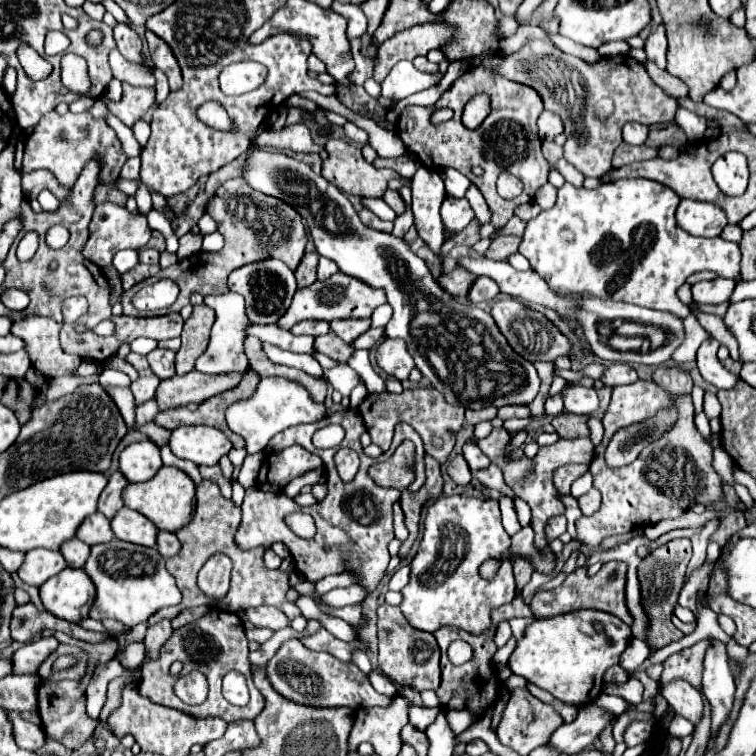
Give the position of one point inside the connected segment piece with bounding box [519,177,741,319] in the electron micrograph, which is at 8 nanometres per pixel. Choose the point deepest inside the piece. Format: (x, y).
(620, 241)

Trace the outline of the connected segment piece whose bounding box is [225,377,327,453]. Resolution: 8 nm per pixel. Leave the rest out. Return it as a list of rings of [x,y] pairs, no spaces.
[[[261,377],[255,393],[249,399],[235,401],[227,407],[225,417],[231,431],[241,435],[247,443],[247,453],[257,453],[267,447],[267,443],[283,429],[299,423],[315,423],[327,415],[323,403],[315,403],[311,393],[297,381],[285,377]]]

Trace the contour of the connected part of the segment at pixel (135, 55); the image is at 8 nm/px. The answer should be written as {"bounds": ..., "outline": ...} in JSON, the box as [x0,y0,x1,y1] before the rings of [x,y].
{"bounds":[113,23,155,71],"outline":[[[117,23],[115,29],[113,29],[113,33],[115,33],[117,49],[121,51],[121,55],[123,55],[129,63],[143,65],[143,67],[149,69],[149,71],[155,69],[155,65],[153,65],[151,61],[143,61],[143,59],[141,59],[141,47],[143,47],[143,43],[141,43],[139,35],[137,35],[131,27],[127,27],[127,25],[123,25],[123,23]]]}

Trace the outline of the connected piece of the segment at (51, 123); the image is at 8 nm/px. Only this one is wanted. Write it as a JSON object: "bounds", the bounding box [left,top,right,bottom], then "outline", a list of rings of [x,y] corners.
{"bounds":[14,111,127,187],"outline":[[[51,111],[41,117],[41,121],[31,129],[29,135],[25,131],[19,137],[14,167],[21,175],[36,169],[49,169],[61,185],[71,187],[91,159],[95,159],[101,167],[101,185],[109,185],[111,181],[115,181],[123,163],[127,161],[127,155],[123,153],[115,131],[105,123],[105,119],[95,119],[91,113],[75,115],[69,111],[65,115],[59,115],[57,111]]]}

